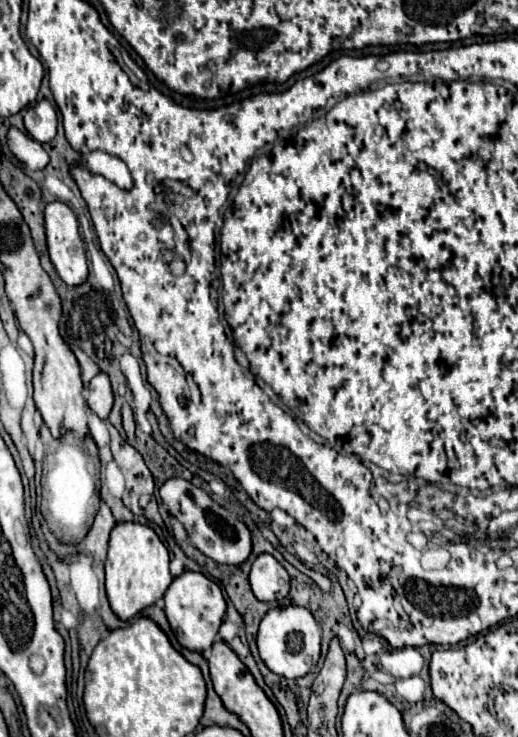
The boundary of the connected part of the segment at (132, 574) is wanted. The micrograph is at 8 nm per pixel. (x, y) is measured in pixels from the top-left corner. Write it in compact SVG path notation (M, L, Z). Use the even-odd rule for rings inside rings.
M123 522L111 530L109 554L105 560L105 588L111 610L119 620L131 620L163 598L173 576L169 572L169 552L157 534L143 524Z

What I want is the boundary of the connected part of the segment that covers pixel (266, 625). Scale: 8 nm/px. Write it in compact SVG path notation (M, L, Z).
M301 606L269 610L263 616L257 632L257 646L261 660L271 672L283 678L305 676L319 662L319 642L321 642L321 626L313 618L313 614Z

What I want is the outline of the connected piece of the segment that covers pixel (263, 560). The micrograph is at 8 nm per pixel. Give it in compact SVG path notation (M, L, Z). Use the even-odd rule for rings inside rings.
M259 554L255 558L249 582L255 598L263 602L275 602L289 594L289 574L271 554Z

